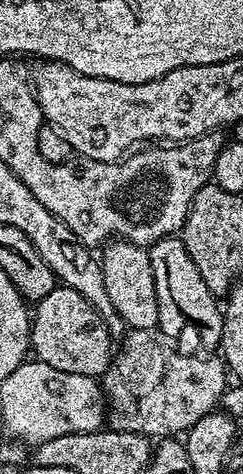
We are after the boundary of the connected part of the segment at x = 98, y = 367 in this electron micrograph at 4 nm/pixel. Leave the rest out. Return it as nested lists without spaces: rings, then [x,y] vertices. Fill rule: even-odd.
[[[58,287],[35,302],[30,317],[30,349],[39,360],[58,367],[58,371],[100,379],[114,356],[114,338],[78,291]]]

